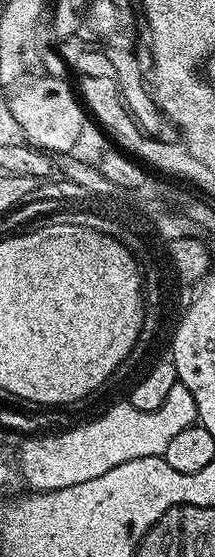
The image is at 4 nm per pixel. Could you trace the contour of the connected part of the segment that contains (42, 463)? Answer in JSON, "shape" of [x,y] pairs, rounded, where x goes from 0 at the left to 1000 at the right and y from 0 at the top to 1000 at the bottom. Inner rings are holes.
{"shape":[[[842,688],[781,702],[781,716],[726,731],[726,738],[633,738],[595,724],[530,727],[442,756],[312,767],[307,785],[233,785],[233,792],[140,792],[107,783],[84,806],[74,842],[121,862],[144,883],[293,880],[298,874],[409,867],[409,860],[460,858],[558,831],[647,828],[674,820],[744,820],[767,815],[781,795],[837,774],[893,767],[921,756],[912,716],[874,695]]]}

